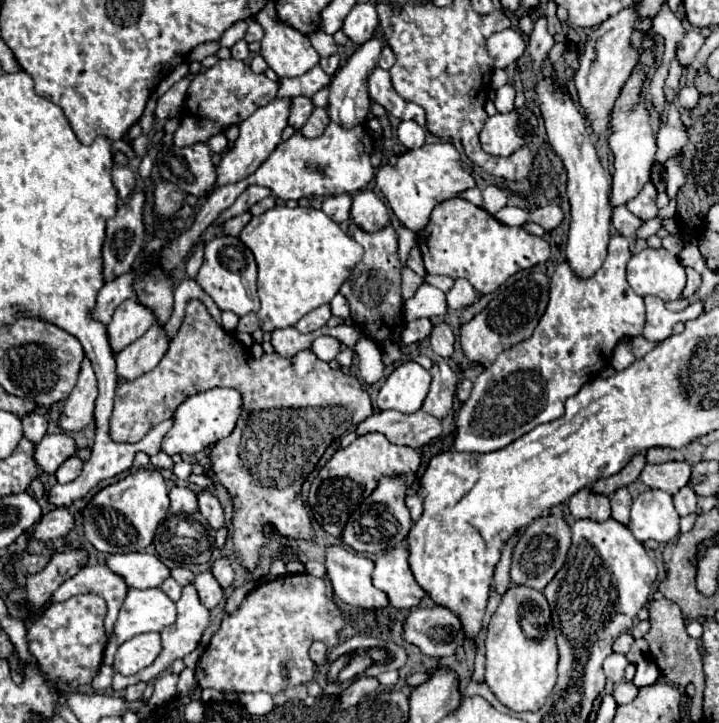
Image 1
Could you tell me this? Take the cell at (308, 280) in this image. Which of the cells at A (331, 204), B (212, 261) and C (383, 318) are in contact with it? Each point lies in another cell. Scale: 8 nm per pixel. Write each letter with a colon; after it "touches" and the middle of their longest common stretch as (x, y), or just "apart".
A: touches (330, 217)
B: touches (257, 269)
C: touches (359, 260)

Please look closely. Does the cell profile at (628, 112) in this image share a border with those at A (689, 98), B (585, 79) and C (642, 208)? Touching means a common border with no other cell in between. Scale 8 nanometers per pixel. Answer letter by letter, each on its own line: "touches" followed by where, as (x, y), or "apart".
A: apart
B: touches (635, 64)
C: touches (637, 194)

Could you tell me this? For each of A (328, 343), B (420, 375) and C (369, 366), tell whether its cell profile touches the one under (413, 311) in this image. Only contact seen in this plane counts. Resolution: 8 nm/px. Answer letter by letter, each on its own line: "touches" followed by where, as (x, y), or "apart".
A: apart
B: apart
C: apart

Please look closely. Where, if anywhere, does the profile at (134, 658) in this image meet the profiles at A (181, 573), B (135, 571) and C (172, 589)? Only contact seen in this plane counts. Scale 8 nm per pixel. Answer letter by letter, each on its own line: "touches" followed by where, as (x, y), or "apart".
A: apart
B: apart
C: apart

